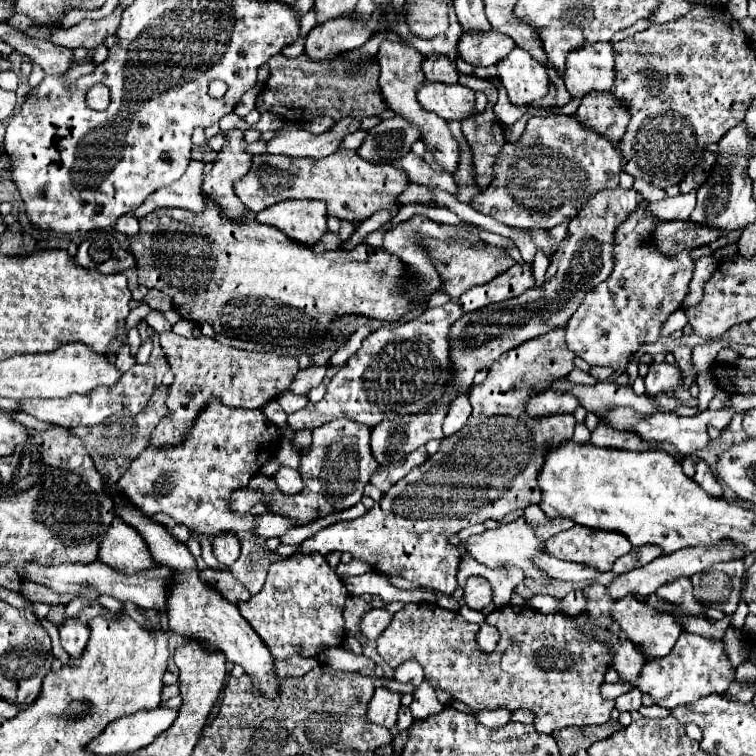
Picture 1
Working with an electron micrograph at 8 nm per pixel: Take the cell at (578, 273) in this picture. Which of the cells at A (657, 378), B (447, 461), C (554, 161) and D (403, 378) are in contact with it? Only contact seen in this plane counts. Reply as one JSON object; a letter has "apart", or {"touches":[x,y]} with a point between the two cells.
{"A":"apart","B":{"touches":[524,341]},"C":{"touches":[592,196]},"D":{"touches":[449,348]}}

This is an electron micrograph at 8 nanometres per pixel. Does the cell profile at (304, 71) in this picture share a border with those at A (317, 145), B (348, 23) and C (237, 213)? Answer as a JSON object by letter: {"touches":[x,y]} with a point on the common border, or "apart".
{"A":{"touches":[349,116]},"B":{"touches":[320,60]},"C":"apart"}

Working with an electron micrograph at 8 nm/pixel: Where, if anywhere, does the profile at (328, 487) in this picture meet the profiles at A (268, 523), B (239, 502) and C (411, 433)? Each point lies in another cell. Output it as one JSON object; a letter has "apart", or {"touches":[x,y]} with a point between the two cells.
{"A":{"touches":[285,516]},"B":{"touches":[260,497]},"C":{"touches":[371,449]}}

